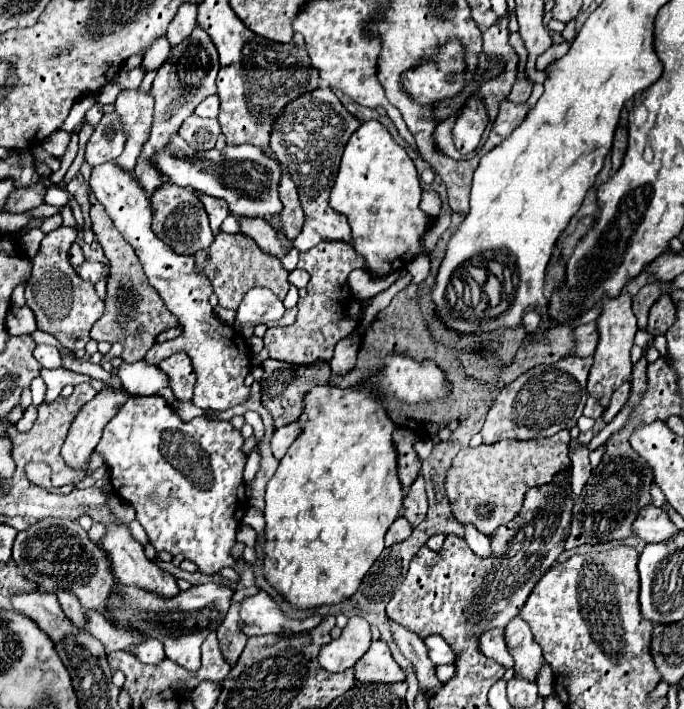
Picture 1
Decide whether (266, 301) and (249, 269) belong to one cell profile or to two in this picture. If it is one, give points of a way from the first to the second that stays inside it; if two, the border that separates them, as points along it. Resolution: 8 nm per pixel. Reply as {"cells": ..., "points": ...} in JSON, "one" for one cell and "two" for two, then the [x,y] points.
{"cells":"two","points":[[236,311],[250,288],[264,287],[270,289],[283,301]]}

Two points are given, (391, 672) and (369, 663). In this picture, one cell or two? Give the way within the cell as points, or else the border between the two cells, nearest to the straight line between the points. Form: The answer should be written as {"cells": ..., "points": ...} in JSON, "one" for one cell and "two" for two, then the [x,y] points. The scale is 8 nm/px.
{"cells":"one","points":[[385,661]]}

